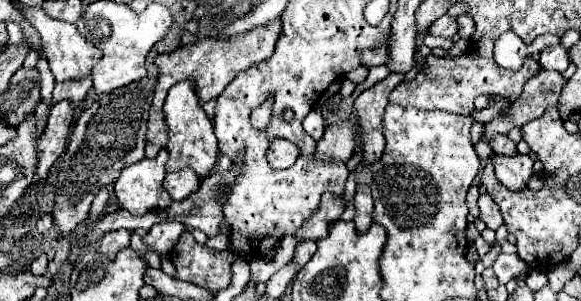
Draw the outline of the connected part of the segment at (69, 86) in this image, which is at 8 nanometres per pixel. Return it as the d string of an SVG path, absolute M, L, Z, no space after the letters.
M87 75L87 79L75 79L71 83L55 83L55 89L53 89L53 103L59 103L63 99L67 101L73 101L73 103L79 103L87 91L93 87L91 83L91 77Z

